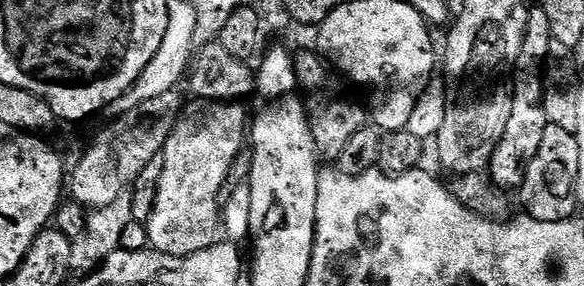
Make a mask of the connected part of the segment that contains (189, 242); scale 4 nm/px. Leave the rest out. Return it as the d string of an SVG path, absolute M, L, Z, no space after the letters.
M200 103L197 106L193 113L188 111L181 116L170 139L164 144L162 179L158 183L154 211L146 223L149 246L155 252L175 257L189 257L217 244L218 230L222 225L222 209L218 205L217 194L226 180L226 175L229 174L230 165L238 159L245 148L246 130L250 125L250 117L249 114L244 114L243 104Z

